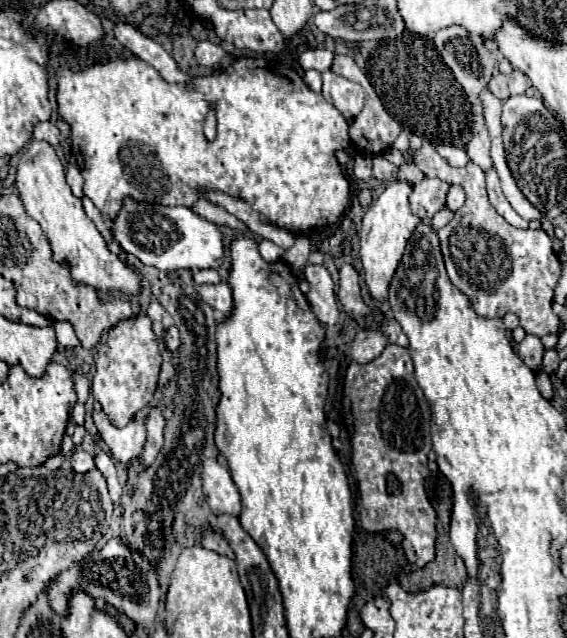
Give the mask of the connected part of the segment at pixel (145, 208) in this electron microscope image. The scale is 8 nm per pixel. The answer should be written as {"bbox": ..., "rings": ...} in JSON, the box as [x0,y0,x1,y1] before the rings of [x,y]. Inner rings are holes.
{"bbox":[113,197,223,271],"rings":[[[131,197],[123,199],[121,211],[113,219],[113,237],[123,251],[135,255],[145,265],[163,271],[175,269],[209,269],[223,263],[223,235],[215,223],[201,219],[189,207],[165,207],[141,203]]]}

